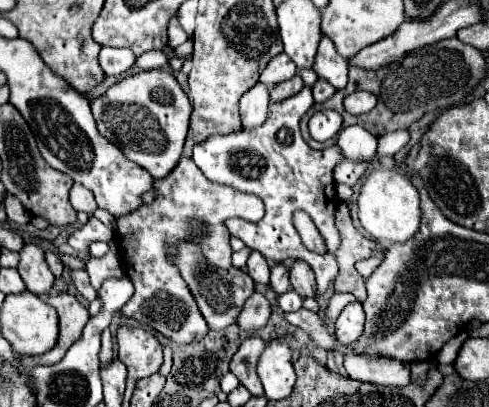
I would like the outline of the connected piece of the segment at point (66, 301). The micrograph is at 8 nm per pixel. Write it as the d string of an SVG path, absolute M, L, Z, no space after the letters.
M58 293L48 297L48 303L54 303L58 317L60 317L60 337L58 343L52 351L38 355L38 357L26 357L26 367L34 367L34 365L54 365L58 363L66 351L70 349L70 345L74 345L74 341L78 341L82 337L82 329L90 319L88 307L82 305L74 295L68 293Z

